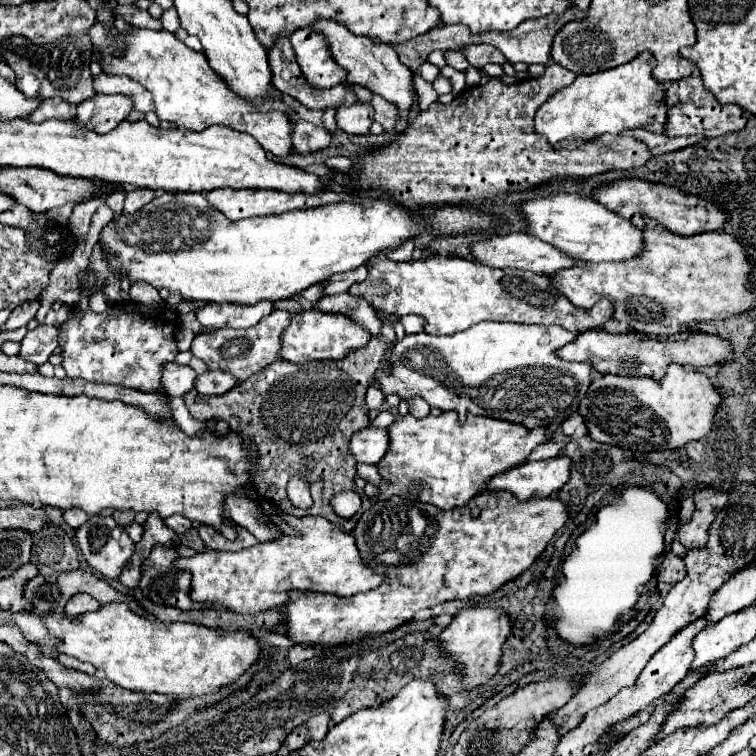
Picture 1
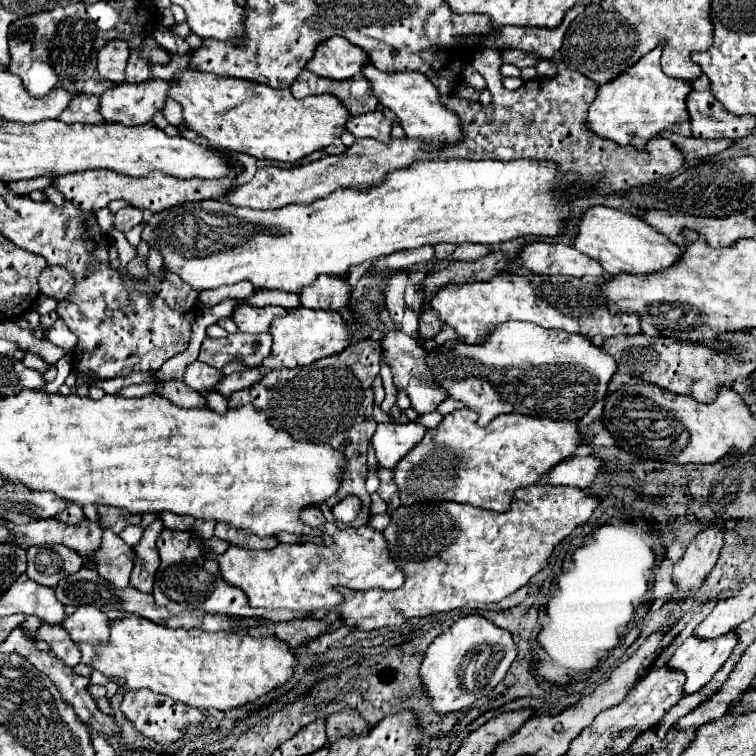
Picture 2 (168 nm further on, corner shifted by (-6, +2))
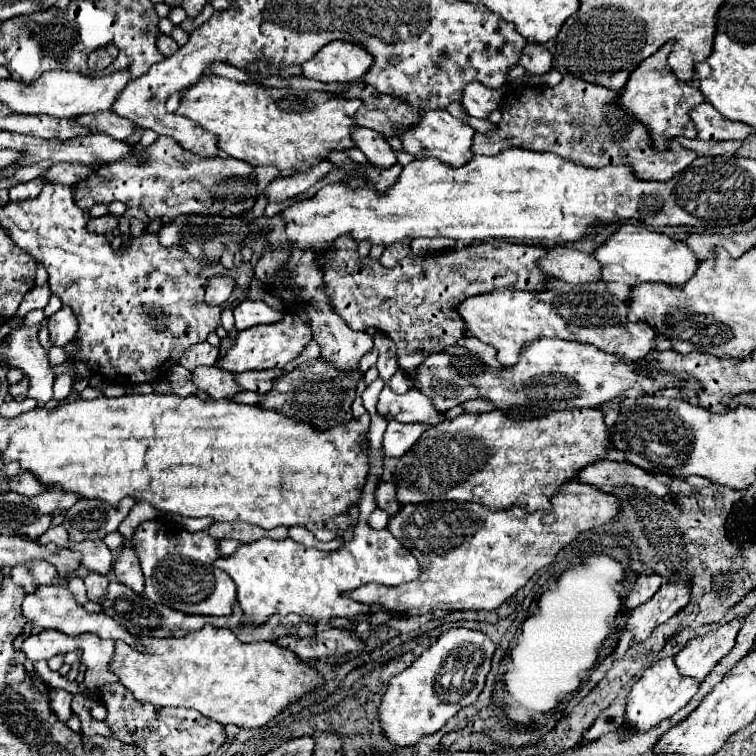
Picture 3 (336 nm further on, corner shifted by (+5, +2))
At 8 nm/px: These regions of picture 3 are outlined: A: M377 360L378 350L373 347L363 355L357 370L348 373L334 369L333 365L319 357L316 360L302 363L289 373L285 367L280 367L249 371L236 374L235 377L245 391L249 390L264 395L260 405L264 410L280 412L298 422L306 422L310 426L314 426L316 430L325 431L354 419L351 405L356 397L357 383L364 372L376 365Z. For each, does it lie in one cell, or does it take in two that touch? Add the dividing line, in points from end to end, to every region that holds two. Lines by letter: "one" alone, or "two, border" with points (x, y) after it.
A: two, border (286, 373), (280, 376), (273, 383), (270, 390), (263, 394)

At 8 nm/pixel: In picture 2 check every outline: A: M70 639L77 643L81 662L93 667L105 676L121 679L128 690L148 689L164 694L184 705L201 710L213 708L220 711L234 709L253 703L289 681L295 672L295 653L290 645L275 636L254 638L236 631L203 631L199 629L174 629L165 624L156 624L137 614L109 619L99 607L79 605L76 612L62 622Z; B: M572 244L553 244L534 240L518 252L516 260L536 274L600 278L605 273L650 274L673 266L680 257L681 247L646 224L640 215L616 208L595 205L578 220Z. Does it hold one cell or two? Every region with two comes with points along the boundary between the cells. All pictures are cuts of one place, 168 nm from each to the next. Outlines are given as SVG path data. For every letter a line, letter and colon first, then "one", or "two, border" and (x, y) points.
A: two, border (109, 619), (109, 633), (104, 641), (77, 643)
B: two, border (571, 245), (585, 255), (595, 259), (605, 272)

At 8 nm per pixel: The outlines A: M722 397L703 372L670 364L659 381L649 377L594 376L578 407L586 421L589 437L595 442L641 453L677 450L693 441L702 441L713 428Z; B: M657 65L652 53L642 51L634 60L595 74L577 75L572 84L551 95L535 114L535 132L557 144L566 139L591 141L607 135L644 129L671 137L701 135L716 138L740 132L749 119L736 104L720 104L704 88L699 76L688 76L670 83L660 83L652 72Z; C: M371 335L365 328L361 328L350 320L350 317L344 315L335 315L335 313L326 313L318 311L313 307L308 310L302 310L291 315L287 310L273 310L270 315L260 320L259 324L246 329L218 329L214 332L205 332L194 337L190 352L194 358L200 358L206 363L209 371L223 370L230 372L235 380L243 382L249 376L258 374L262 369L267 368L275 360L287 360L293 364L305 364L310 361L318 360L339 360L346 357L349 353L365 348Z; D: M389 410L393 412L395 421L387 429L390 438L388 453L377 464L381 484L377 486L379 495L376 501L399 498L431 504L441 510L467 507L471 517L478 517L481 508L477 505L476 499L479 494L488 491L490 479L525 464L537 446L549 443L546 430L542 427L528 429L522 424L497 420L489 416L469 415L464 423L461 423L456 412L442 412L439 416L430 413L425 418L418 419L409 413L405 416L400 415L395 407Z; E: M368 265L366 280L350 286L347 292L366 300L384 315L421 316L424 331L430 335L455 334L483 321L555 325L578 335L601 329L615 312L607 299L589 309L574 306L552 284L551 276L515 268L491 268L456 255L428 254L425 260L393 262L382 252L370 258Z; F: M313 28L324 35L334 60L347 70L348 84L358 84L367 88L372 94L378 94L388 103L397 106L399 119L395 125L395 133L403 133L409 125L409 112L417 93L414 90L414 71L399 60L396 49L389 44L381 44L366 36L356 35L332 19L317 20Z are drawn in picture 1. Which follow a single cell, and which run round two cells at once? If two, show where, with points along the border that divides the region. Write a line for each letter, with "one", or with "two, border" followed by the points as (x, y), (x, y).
A: one
B: two, border (663, 83), (663, 100), (666, 106), (665, 133)
C: two, border (291, 315), (289, 322), (280, 335), (279, 358)
D: one
E: one
F: one

